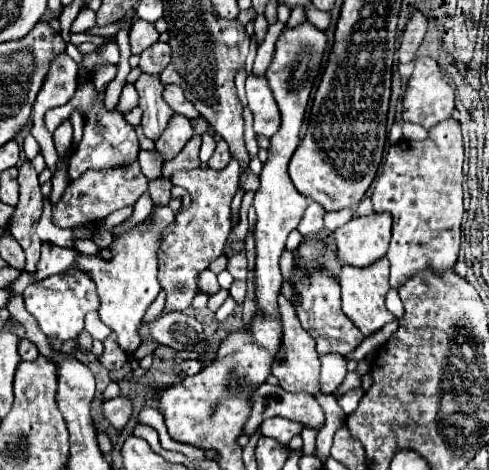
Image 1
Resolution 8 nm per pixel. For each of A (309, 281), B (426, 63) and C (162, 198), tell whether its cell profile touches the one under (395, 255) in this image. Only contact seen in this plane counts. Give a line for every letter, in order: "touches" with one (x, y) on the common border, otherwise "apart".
A: apart
B: touches (440, 121)
C: apart

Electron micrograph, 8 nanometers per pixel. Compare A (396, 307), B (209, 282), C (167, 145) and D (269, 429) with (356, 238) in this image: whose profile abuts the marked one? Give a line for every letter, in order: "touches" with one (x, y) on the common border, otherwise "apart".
A: apart
B: apart
C: apart
D: apart

